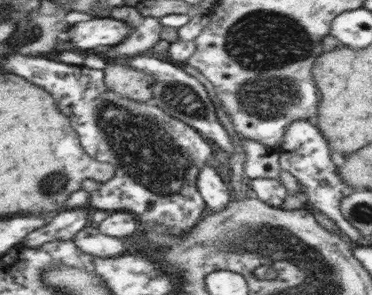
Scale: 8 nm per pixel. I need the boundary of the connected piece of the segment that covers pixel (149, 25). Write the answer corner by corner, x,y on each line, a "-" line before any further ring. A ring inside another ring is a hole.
145,17
144,22
131,31
129,37
122,43
97,49
95,52
110,62
116,62
124,57
136,57
153,49
160,40
163,28
161,19

